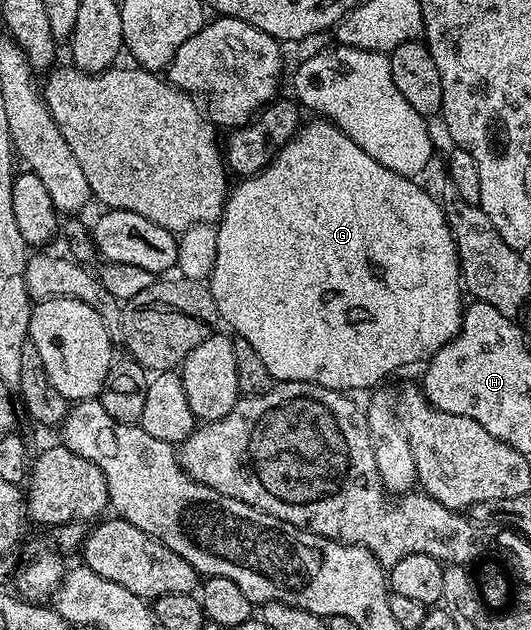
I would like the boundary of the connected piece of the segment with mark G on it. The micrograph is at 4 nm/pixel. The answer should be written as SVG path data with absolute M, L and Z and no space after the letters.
M311 118L311 121L304 123L296 132L295 137L288 142L284 148L280 148L276 152L271 161L263 168L262 172L256 176L249 176L238 181L239 185L232 187L227 194L227 204L223 207L223 214L217 221L215 233L217 234L217 258L213 258L213 270L209 277L209 287L211 289L211 297L219 311L219 319L225 325L235 328L234 335L240 340L249 342L249 346L253 346L253 350L257 350L257 355L261 357L261 362L265 362L265 367L269 369L269 374L279 382L285 380L296 380L297 382L309 382L317 386L325 386L332 388L335 392L350 393L351 388L367 388L371 390L376 387L386 376L394 374L398 368L403 368L406 364L415 364L418 360L426 361L441 350L441 346L445 346L454 336L459 333L459 327L463 321L463 309L465 307L465 289L459 271L459 251L455 245L453 234L447 225L447 219L443 213L443 205L438 199L435 200L423 188L415 185L414 179L397 174L393 170L389 170L385 166L381 166L381 162L377 162L373 158L369 158L369 154L365 154L365 150L361 150L361 146L357 146L357 142L353 142L353 138L349 138L343 133L334 122L322 118Z

